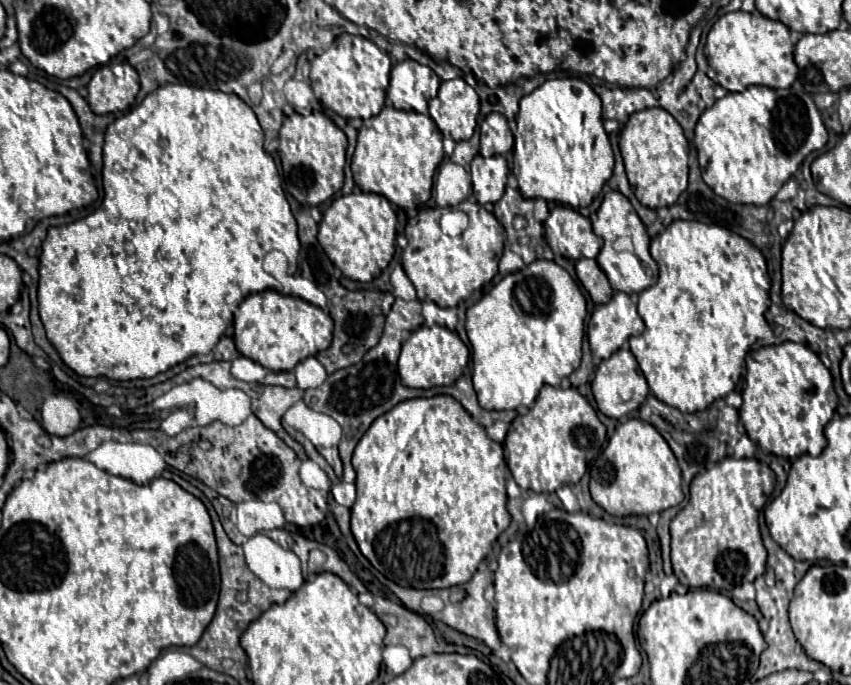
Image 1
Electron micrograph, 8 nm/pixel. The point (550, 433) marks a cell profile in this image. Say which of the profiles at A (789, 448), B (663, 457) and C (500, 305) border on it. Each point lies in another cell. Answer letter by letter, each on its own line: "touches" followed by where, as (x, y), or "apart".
A: apart
B: touches (595, 458)
C: touches (539, 392)

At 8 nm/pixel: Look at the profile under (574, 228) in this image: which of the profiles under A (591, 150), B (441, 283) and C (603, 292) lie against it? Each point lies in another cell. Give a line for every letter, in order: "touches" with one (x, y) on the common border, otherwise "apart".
A: touches (568, 206)
B: apart
C: touches (586, 257)

